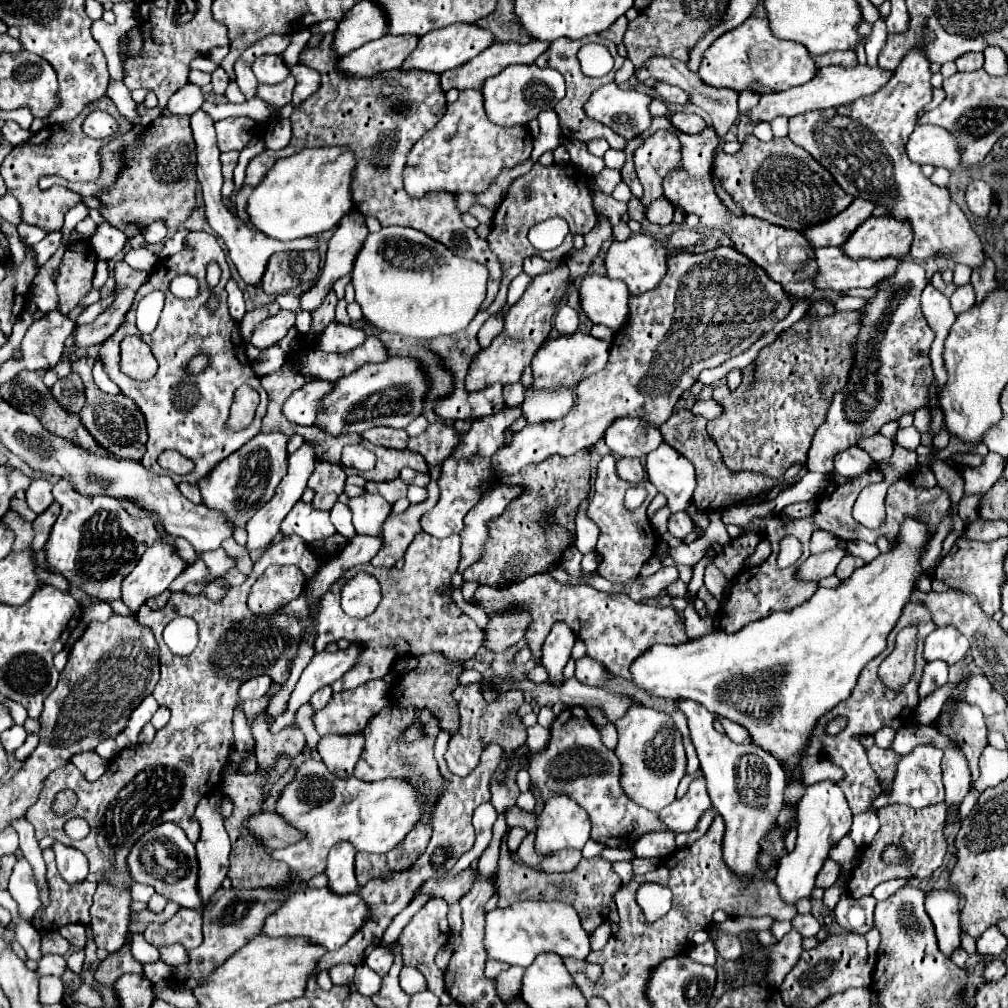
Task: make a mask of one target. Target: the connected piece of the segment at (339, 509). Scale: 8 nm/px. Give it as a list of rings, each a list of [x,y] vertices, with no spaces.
[[[337,501],[331,509],[331,523],[335,525],[337,533],[341,533],[347,539],[351,539],[355,535],[355,529],[353,529],[353,523],[351,523],[351,511],[341,501]]]

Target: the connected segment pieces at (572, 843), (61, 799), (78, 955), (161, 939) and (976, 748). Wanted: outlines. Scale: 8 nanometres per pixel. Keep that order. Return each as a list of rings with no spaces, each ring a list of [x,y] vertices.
[[[553,793],[537,819],[535,849],[539,853],[559,849],[583,849],[589,841],[591,823],[587,811],[571,797]]]
[[[65,789],[63,793],[57,793],[55,801],[53,801],[53,813],[59,813],[59,817],[63,813],[69,813],[75,807],[75,801],[77,801],[77,797],[69,789]]]
[[[84,950],[75,952],[67,959],[67,967],[74,974],[80,975],[80,973],[82,971],[82,966],[83,966],[84,960],[85,960],[85,951]]]
[[[181,909],[165,923],[149,923],[143,931],[143,937],[155,947],[181,943],[185,949],[195,949],[203,943],[201,913],[197,909]]]
[[[961,701],[961,703],[957,703],[957,713],[955,713],[953,721],[947,719],[947,725],[941,725],[941,727],[945,727],[941,731],[945,735],[949,735],[953,741],[957,741],[959,747],[963,749],[963,753],[969,761],[971,777],[975,781],[979,777],[979,767],[977,767],[979,755],[989,745],[987,725],[985,725],[985,717],[983,717],[981,709]]]

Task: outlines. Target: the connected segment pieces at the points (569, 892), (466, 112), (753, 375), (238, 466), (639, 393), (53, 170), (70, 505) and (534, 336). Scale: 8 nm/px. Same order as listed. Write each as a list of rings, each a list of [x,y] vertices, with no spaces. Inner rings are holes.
[[[507,839],[501,845],[501,857],[499,857],[499,871],[497,871],[497,893],[499,893],[499,907],[509,907],[517,901],[563,901],[577,909],[583,927],[587,933],[593,933],[609,915],[609,911],[615,907],[615,893],[619,891],[621,879],[613,871],[613,865],[603,861],[601,857],[593,859],[581,859],[579,865],[573,871],[567,873],[545,873],[541,869],[531,869],[521,863],[515,863],[511,851],[507,849]],[[601,911],[601,923],[599,921]]]
[[[477,89],[461,91],[455,103],[447,105],[447,113],[441,121],[423,135],[407,155],[403,169],[405,191],[423,199],[429,193],[485,193],[503,169],[511,169],[529,159],[533,149],[533,137],[527,127],[509,129],[493,125],[483,111],[483,95]]]
[[[837,311],[829,317],[803,317],[793,327],[783,331],[771,345],[761,349],[751,365],[741,369],[743,381],[735,391],[731,391],[727,385],[715,387],[713,399],[723,407],[723,413],[719,419],[709,421],[707,431],[715,439],[723,461],[731,471],[759,471],[779,479],[787,467],[805,461],[815,431],[827,419],[833,393],[847,385],[847,373],[851,373],[851,361],[855,361],[855,357],[851,357],[851,341],[855,341],[857,335],[857,311]]]
[[[259,433],[251,441],[247,441],[243,449],[223,459],[217,465],[217,469],[209,473],[211,477],[203,477],[199,481],[203,505],[223,511],[231,523],[235,523],[237,527],[245,527],[245,521],[273,497],[285,473],[287,473],[287,435]]]
[[[717,247],[705,253],[673,253],[667,259],[667,267],[667,275],[655,289],[645,291],[637,297],[629,297],[629,323],[615,333],[605,369],[579,381],[575,393],[577,403],[563,419],[529,423],[525,429],[513,435],[509,447],[501,447],[493,457],[473,457],[471,461],[455,461],[449,457],[443,461],[439,479],[441,497],[439,503],[421,517],[423,531],[435,537],[461,533],[463,517],[471,507],[477,505],[479,497],[491,485],[497,471],[517,473],[523,465],[539,463],[555,453],[567,457],[583,447],[591,449],[599,439],[603,439],[607,425],[619,417],[639,417],[653,425],[661,425],[671,417],[675,403],[683,391],[687,391],[697,381],[703,369],[719,367],[729,357],[747,351],[761,335],[771,331],[781,319],[791,313],[791,297],[783,293],[783,287],[777,281],[771,281],[771,277],[767,277],[759,265],[755,265],[749,257],[733,247]]]
[[[103,97],[88,107],[82,113],[67,123],[55,123],[55,125],[47,125],[45,129],[41,129],[39,133],[35,133],[31,139],[27,139],[23,145],[13,147],[13,151],[7,155],[7,161],[3,161],[1,165],[1,175],[5,179],[7,191],[11,195],[15,195],[19,199],[21,211],[23,211],[23,221],[31,223],[31,225],[39,225],[45,231],[59,231],[63,227],[63,217],[67,213],[69,207],[65,207],[67,203],[43,203],[43,191],[39,189],[37,181],[43,175],[59,175],[67,181],[97,181],[97,177],[101,175],[101,149],[116,137],[125,135],[131,130],[131,123],[122,116],[117,110],[114,103],[107,97]],[[96,107],[104,107],[102,110],[107,111],[112,117],[117,119],[119,125],[119,133],[113,137],[105,139],[89,139],[83,131],[81,131],[81,121],[84,121],[87,115]]]
[[[63,479],[55,483],[53,497],[61,505],[61,515],[57,517],[45,545],[49,567],[89,595],[105,601],[119,599],[123,577],[131,573],[143,551],[159,537],[153,521],[131,519],[117,501],[105,497],[83,497],[79,491],[71,489],[69,481]]]
[[[563,265],[563,267],[559,267],[551,273],[533,277],[531,285],[523,293],[523,297],[505,315],[503,331],[493,339],[493,343],[487,349],[481,349],[475,355],[475,361],[471,361],[467,377],[465,377],[465,389],[469,393],[471,391],[481,391],[481,389],[485,389],[493,383],[509,385],[509,383],[517,383],[521,379],[523,369],[533,361],[535,353],[539,351],[539,347],[549,337],[551,319],[557,311],[557,305],[559,305],[561,297],[567,291],[567,287],[569,287],[569,269],[567,269],[567,265]]]

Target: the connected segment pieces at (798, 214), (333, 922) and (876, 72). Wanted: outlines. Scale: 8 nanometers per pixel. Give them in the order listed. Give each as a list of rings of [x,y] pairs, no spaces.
[[[747,135],[741,149],[733,155],[719,153],[715,159],[715,173],[721,175],[721,185],[741,205],[743,213],[765,219],[785,229],[807,229],[827,221],[847,209],[853,201],[849,193],[839,189],[835,177],[819,165],[805,149],[791,143],[787,137],[759,141]]]
[[[303,887],[295,895],[291,895],[271,917],[267,917],[263,933],[269,937],[309,937],[311,943],[319,943],[329,951],[335,951],[367,923],[367,917],[371,917],[371,909],[359,897],[359,893],[337,895],[331,893],[329,887]]]
[[[827,65],[817,71],[817,75],[807,83],[799,85],[793,89],[787,89],[783,93],[767,93],[761,95],[761,101],[755,109],[747,113],[749,119],[753,121],[771,121],[777,115],[793,117],[811,109],[827,109],[827,107],[837,107],[837,105],[847,105],[859,97],[867,97],[875,91],[879,91],[887,81],[895,75],[895,71],[879,69],[879,65],[855,65],[855,67],[841,67],[841,65]]]

